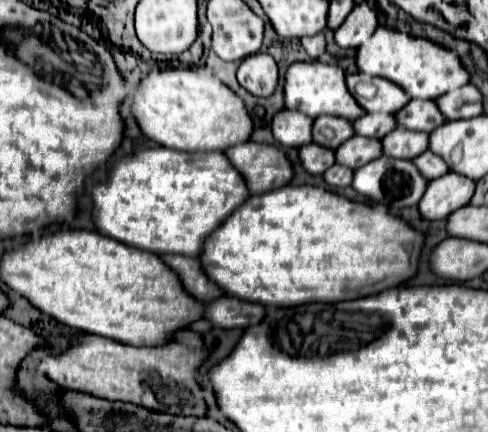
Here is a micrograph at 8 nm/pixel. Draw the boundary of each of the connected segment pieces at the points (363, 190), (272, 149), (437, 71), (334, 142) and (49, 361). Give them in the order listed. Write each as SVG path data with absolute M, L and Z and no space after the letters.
M380 156L380 158L368 162L366 166L354 170L354 178L352 178L352 188L358 194L370 198L372 202L384 204L390 210L416 206L418 200L422 198L426 186L428 186L428 182L420 176L420 172L414 168L414 164L410 160L396 160L396 158L388 158L388 156Z
M242 142L224 150L230 164L242 174L250 194L264 194L274 188L282 188L292 178L290 162L276 146Z
M382 26L372 34L372 38L366 44L358 48L356 66L362 74L386 78L398 84L410 98L434 100L448 90L468 84L468 72L464 70L464 66L452 50L446 50L430 40L412 38L408 34L388 30Z
M320 116L312 126L312 142L330 150L336 150L342 142L354 136L352 122L338 116Z
M178 330L162 346L128 346L112 338L96 334L78 334L70 338L70 346L58 354L46 354L38 360L38 370L52 382L68 390L80 390L108 400L140 404L156 412L178 416L206 416L202 388L196 384L194 372L208 356L200 334Z

